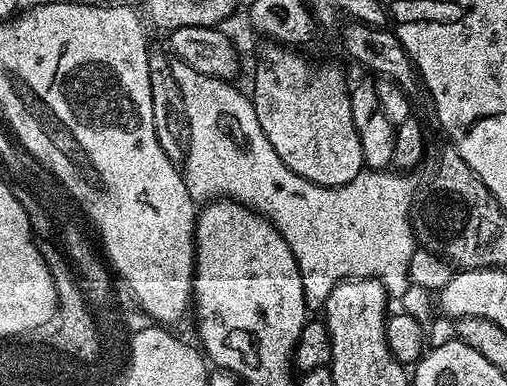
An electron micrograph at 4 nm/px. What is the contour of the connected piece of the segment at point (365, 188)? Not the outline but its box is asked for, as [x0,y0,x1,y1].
[173,64,415,311]

